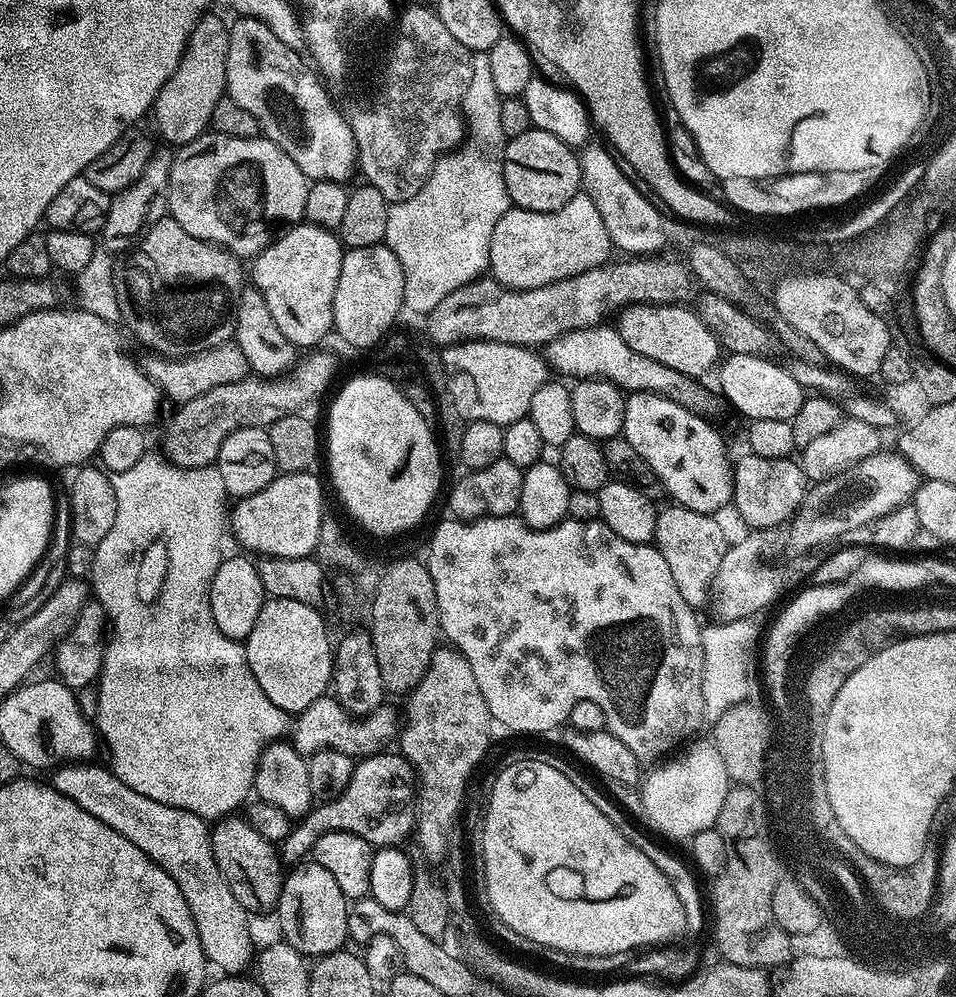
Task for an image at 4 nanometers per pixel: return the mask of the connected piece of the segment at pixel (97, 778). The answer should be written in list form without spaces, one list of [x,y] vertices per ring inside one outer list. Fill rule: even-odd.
[[[96,762],[66,764],[57,767],[51,776],[52,787],[59,790],[66,798],[78,802],[78,806],[82,806],[86,814],[94,814],[98,822],[106,822],[106,826],[118,830],[118,834],[122,834],[126,842],[134,842],[138,850],[146,853],[159,868],[170,874],[170,878],[174,878],[174,882],[178,882],[178,890],[182,890],[182,898],[186,898],[186,906],[190,906],[190,914],[194,918],[194,926],[202,942],[204,959],[211,967],[213,964],[214,967],[221,968],[219,971],[224,974],[240,974],[245,971],[243,968],[247,964],[249,967],[253,963],[252,932],[248,929],[250,916],[231,893],[222,870],[214,860],[209,821],[184,808],[166,806],[162,802],[154,802],[154,798],[146,798],[146,794],[138,794],[138,790],[130,790],[126,782],[119,780],[107,767],[99,768]]]

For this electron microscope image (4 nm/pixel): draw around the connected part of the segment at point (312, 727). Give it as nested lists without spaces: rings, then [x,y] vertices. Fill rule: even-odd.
[[[325,694],[297,715],[290,730],[290,742],[303,756],[330,748],[353,758],[363,758],[376,755],[389,747],[389,743],[395,741],[399,729],[400,717],[390,704],[383,704],[374,711],[359,716],[346,711],[334,696]]]

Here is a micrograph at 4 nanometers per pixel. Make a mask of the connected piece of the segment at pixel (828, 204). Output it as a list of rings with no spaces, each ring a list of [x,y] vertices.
[[[837,172],[831,176],[806,176],[804,173],[776,176],[773,180],[751,180],[750,178],[726,178],[722,181],[724,187],[723,199],[729,209],[737,213],[745,212],[748,218],[753,218],[757,212],[791,212],[793,217],[801,214],[816,214],[819,208],[843,209],[841,201],[846,198],[854,202],[854,192],[862,186],[862,174],[841,175]]]

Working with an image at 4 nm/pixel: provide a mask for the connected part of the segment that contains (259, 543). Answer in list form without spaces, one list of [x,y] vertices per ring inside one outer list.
[[[311,471],[280,474],[262,490],[258,490],[258,494],[242,496],[235,501],[236,509],[230,512],[230,532],[236,535],[245,553],[257,552],[260,558],[302,558],[313,555],[319,524],[326,513],[324,492],[320,489],[319,478],[314,475]]]

